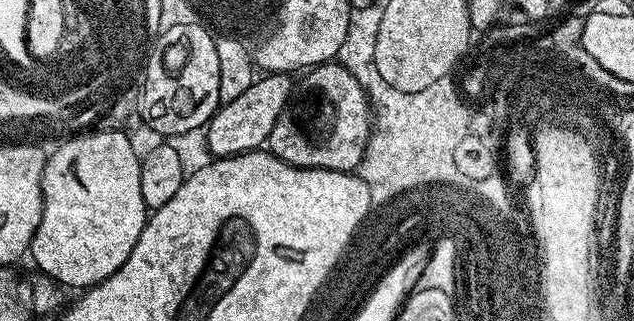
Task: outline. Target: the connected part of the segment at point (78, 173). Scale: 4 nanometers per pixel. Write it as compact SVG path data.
M102 129L92 130L90 133L79 133L74 137L68 138L66 141L60 142L54 148L55 152L47 155L47 164L43 170L43 212L41 213L41 221L35 230L35 236L31 242L30 258L35 258L35 263L39 266L38 270L42 274L54 279L56 283L64 288L79 287L78 289L86 289L95 286L103 279L108 279L114 271L121 269L121 265L129 257L129 253L133 253L133 245L137 245L137 237L141 237L141 229L147 223L149 214L145 201L141 197L141 169L139 168L140 158L134 152L131 144L130 134L122 131L104 131Z

